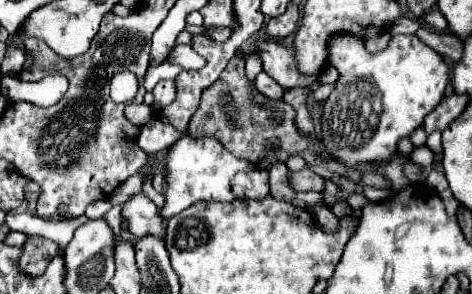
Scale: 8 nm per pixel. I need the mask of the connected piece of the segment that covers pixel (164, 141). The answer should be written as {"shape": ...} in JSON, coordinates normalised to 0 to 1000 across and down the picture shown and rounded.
{"shape":[[[333,398],[320,405],[320,425],[303,425],[299,432],[299,459],[290,473],[290,493],[316,520],[316,527],[328,527],[345,507],[358,507],[371,480],[379,480],[383,466],[400,459],[396,446],[392,452],[379,452],[371,432],[345,418],[345,412],[333,412]]]}

